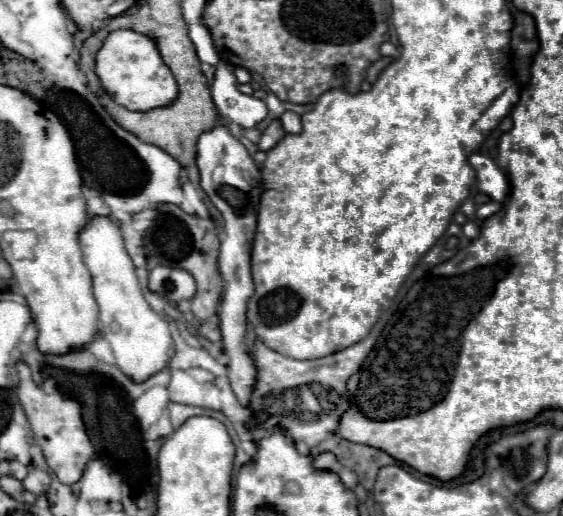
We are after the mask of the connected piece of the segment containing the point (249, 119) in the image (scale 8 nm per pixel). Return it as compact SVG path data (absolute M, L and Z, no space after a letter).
M224 61L214 67L214 81L210 85L210 92L220 117L242 127L254 127L268 115L268 107L262 99L238 91L234 67Z

